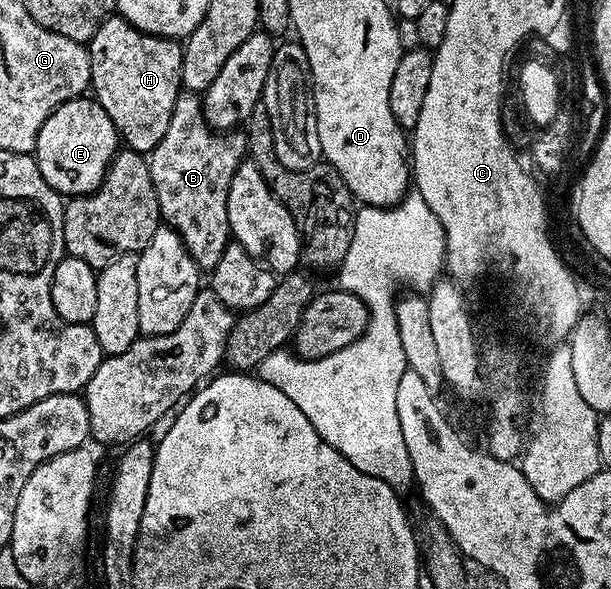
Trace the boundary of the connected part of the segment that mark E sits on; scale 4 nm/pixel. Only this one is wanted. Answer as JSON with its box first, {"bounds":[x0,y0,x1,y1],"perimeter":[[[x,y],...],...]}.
{"bounds":[34,96,121,194],"perimeter":[[[81,96],[71,98],[48,117],[40,129],[34,157],[46,184],[50,184],[57,194],[93,194],[104,183],[108,167],[112,165],[121,142],[114,128],[114,120],[106,116],[106,108],[99,106],[95,97]]]}

